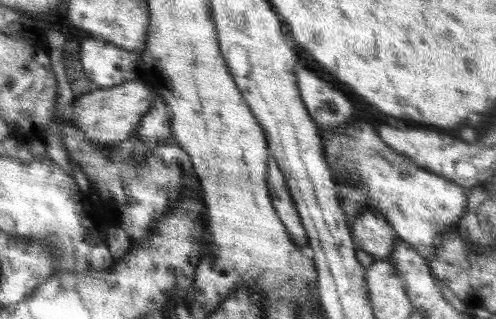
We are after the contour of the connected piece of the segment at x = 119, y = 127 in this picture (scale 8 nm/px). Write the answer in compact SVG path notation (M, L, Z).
M142 77L110 88L93 88L69 107L70 120L85 137L101 150L108 145L119 143L134 136L142 117L149 111L154 93Z

